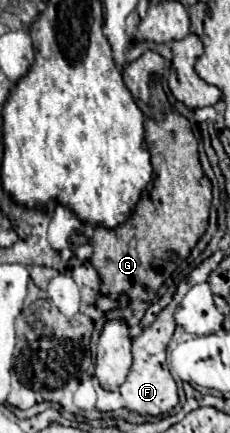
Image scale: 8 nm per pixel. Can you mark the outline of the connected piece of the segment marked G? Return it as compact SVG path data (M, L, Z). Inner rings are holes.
M156 52L142 54L122 72L126 88L132 92L146 118L144 134L154 160L154 180L122 226L114 230L98 226L94 230L94 254L90 258L90 264L96 268L110 294L128 294L130 300L142 302L152 302L164 280L190 256L190 250L206 232L212 200L212 184L200 168L198 142L192 134L192 126L168 102L162 88L162 74L164 60Z

